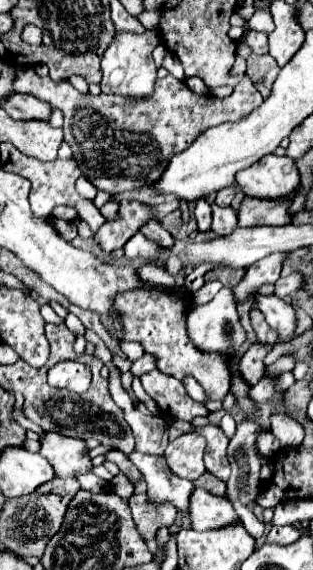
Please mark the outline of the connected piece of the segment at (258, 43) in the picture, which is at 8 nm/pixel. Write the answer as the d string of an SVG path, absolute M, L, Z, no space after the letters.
M249 31L247 37L245 37L245 43L251 45L253 53L257 53L257 55L265 55L265 53L269 53L269 49L267 49L267 35L265 35L265 33Z

